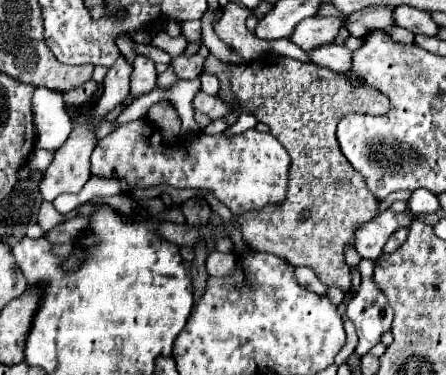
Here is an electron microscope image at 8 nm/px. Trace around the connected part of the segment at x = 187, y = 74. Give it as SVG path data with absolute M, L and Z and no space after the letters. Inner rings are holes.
M194 54L194 56L178 56L172 60L172 66L174 66L174 72L180 80L194 80L200 76L202 72L202 64L204 64L204 58Z

